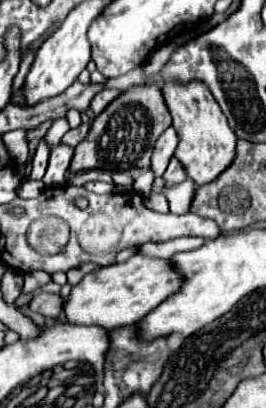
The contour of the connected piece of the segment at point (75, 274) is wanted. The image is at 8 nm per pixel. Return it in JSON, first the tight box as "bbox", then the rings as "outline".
{"bbox":[67,263,98,287],"outline":[[[88,263],[87,265],[80,265],[80,267],[76,267],[76,269],[70,269],[67,272],[67,281],[73,287],[75,286],[84,275],[91,273],[98,266],[93,263]]]}

